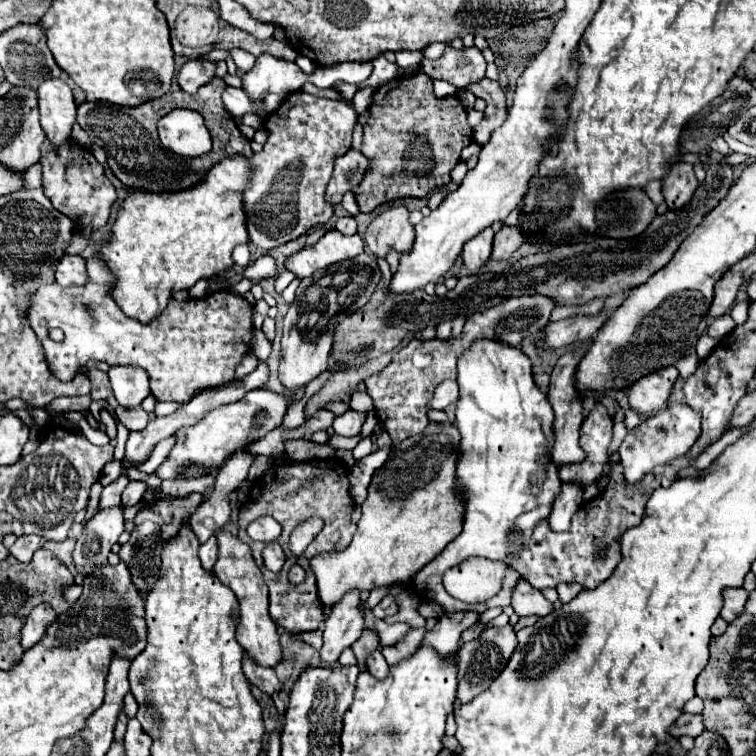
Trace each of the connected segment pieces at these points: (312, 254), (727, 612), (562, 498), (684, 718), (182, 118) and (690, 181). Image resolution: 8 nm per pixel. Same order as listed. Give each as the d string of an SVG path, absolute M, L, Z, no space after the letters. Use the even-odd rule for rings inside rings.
M332 229L318 243L290 255L284 263L284 269L292 271L296 279L306 279L314 271L344 259L352 259L360 255L362 251L364 251L364 241L358 235L346 237L340 231Z
M734 587L726 589L724 591L724 607L720 611L722 619L728 621L728 623L732 623L732 619L738 617L744 611L746 599L748 599L748 593L742 587L738 587L738 589L734 589Z
M562 483L562 491L554 501L554 509L548 517L548 523L554 531L564 531L570 527L572 515L582 505L582 493L584 489L578 487L578 483Z
M682 713L674 725L670 727L670 735L672 737L682 737L682 735L690 735L690 737L698 737L704 731L704 723L702 723L702 715L690 715L690 713Z
M176 109L158 121L160 141L166 149L184 157L198 157L212 149L210 133L202 115L188 109Z
M684 161L674 163L670 173L666 175L666 181L662 181L662 195L666 205L670 209L684 207L692 199L696 187L698 187L698 181L692 165Z

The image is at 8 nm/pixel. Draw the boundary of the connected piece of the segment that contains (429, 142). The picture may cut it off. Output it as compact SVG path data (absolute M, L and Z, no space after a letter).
M420 73L420 75L412 75L412 77L402 77L402 79L394 79L394 81L388 81L388 83L384 83L382 87L378 87L376 91L374 91L374 99L372 99L372 105L370 105L370 119L368 119L368 123L364 125L364 143L362 143L362 153L370 159L370 171L366 173L366 177L362 179L362 183L354 189L354 195L356 195L356 201L358 201L358 207L360 207L360 211L362 213L372 213L378 205L382 205L382 203L388 203L388 201L396 201L396 199L402 199L402 197L428 197L432 191L436 191L436 189L440 189L440 187L446 187L448 183L450 183L450 169L460 161L460 153L462 153L462 149L466 147L466 145L470 145L470 141L472 141L472 129L470 129L470 125L468 125L468 121L466 121L466 111L464 111L464 107L460 105L460 101L456 99L456 97L450 97L450 99L444 99L444 101L440 101L440 99L436 99L434 97L434 93L432 93L432 79L428 79L428 77L424 77L424 73Z

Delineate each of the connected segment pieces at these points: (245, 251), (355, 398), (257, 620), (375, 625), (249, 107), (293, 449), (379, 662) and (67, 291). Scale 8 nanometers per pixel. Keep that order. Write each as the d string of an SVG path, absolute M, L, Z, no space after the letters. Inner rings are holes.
M238 245L234 248L232 257L236 261L236 265L246 266L250 262L250 251L248 245Z
M366 391L354 392L351 396L349 407L352 410L360 411L363 413L367 413L374 409L372 398L368 395Z
M220 531L218 535L218 561L214 565L214 575L218 571L218 579L228 585L238 603L240 603L240 623L236 631L236 639L242 645L244 653L260 667L276 667L282 661L282 647L276 623L270 619L268 613L268 587L264 583L262 571L252 559L252 551L246 543L240 543L238 537Z
M371 609L366 611L364 621L365 627L378 631L378 635L382 639L382 645L394 645L404 635L404 631L410 629L410 625L406 625L406 623L392 623L392 625L388 625L386 621L376 619Z
M226 87L224 93L222 93L222 103L226 107L226 111L232 115L232 117L240 117L244 113L252 113L256 107L254 103L246 97L246 93L242 89L236 89L236 87Z
M308 439L288 440L284 443L285 455L294 461L326 460L335 456L336 450L328 443L317 444Z
M372 651L368 657L366 657L366 669L378 677L378 679L384 679L388 675L388 663L386 659L382 657L380 651Z
M98 257L86 259L86 269L86 285L60 287L58 283L50 283L32 293L32 305L28 307L28 323L32 325L44 347L46 361L56 379L72 381L76 371L86 367L88 361L104 361L108 365L136 365L148 373L150 391L156 401L176 401L180 405L188 403L196 389L222 385L232 379L234 369L248 353L252 339L252 307L246 303L244 297L238 297L230 291L216 291L196 301L190 299L178 303L176 299L170 299L160 317L156 317L148 325L140 325L138 321L126 317L110 297L110 287L114 285L114 275L110 273L110 269ZM42 319L46 319L46 325L40 325ZM50 327L60 327L64 331L66 337L62 343L54 343L48 337Z

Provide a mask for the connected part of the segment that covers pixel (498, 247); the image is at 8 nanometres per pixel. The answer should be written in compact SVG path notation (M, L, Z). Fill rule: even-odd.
M502 225L502 229L494 237L492 259L508 259L520 247L522 241L522 231L518 231L518 227Z

